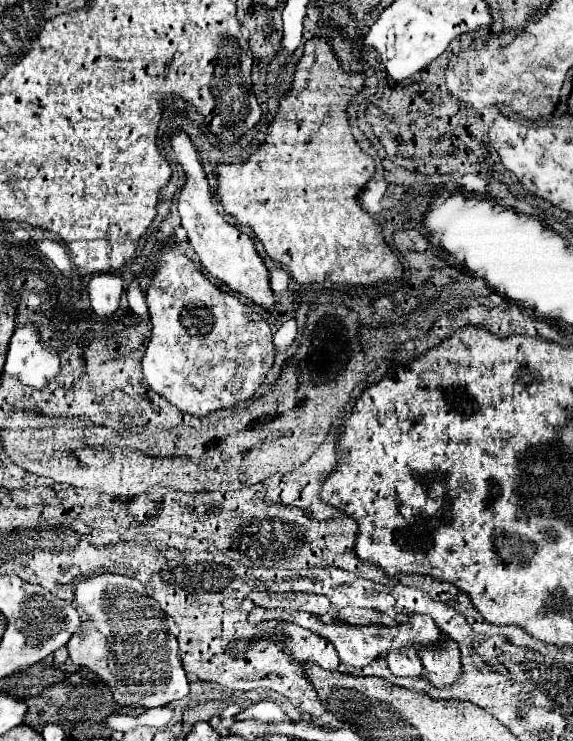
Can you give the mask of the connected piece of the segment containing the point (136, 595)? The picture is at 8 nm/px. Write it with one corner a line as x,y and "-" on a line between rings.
96,575
88,577
86,581
78,583
74,607
78,609
80,617
86,621
86,629
68,641
68,655
70,661
90,669
94,675
100,677
104,685
110,687
114,701
120,707
164,707
176,699
184,699
190,691
186,673
182,669
182,661
178,657
178,641
176,641
176,627
166,621
164,611
160,605
146,593
144,585
136,579
126,575

